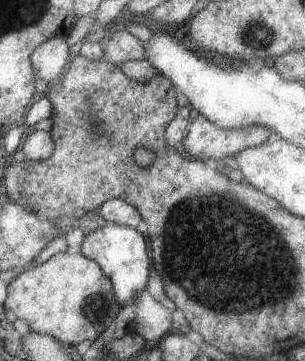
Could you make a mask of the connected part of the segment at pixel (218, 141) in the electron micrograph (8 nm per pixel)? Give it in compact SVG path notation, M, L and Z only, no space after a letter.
M202 115L194 118L179 149L193 160L220 160L234 156L244 149L266 142L270 130L263 126L248 125L242 129L223 129Z

